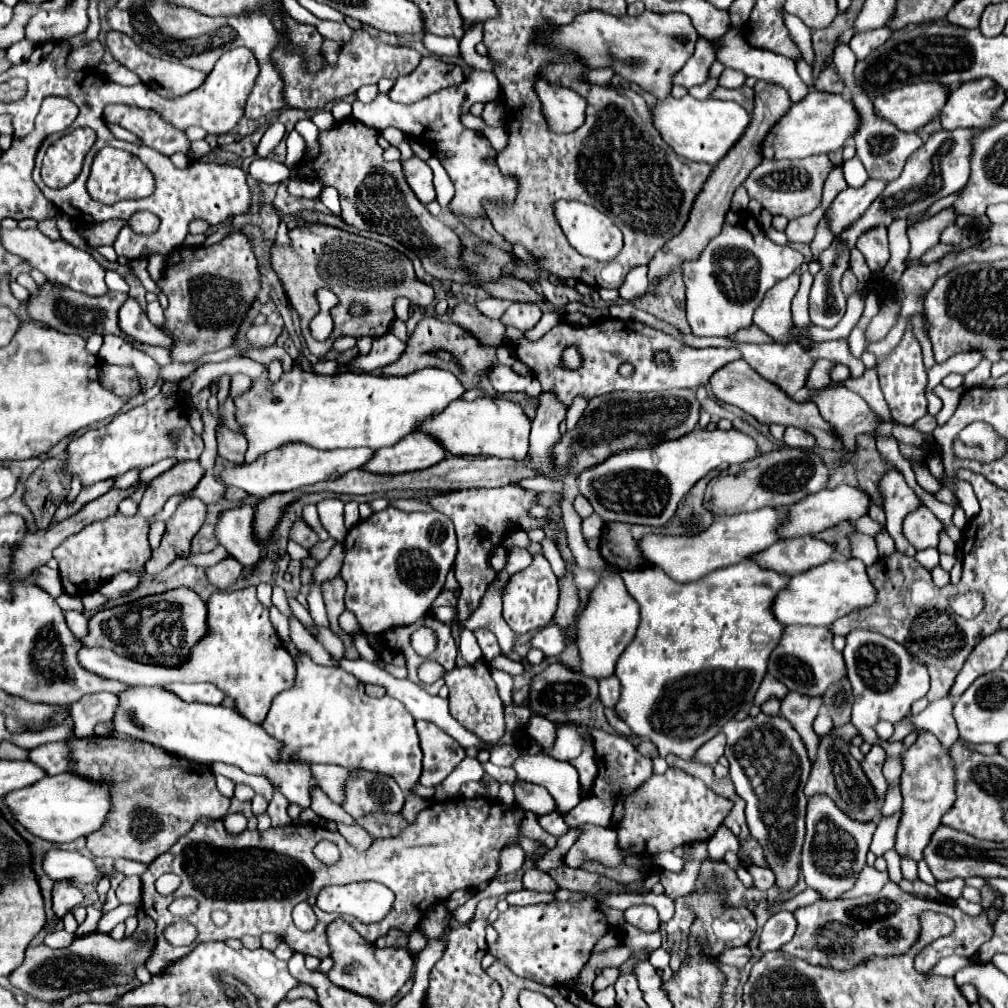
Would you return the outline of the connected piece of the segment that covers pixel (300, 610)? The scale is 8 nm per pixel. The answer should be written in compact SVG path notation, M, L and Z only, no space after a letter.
M289 600L289 604L291 604L291 610L293 610L295 618L299 618L303 624L313 624L313 620L311 620L311 616L309 616L307 608L303 608L297 600Z

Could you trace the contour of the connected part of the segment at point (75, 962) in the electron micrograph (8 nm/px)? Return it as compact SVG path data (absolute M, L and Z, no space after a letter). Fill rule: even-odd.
M139 912L139 926L131 938L121 942L113 940L109 934L93 932L85 938L75 938L71 946L61 950L51 950L49 946L29 946L25 952L25 962L9 976L11 984L39 1000L61 1000L71 992L93 990L111 984L127 984L135 978L135 968L145 964L155 946L155 922Z

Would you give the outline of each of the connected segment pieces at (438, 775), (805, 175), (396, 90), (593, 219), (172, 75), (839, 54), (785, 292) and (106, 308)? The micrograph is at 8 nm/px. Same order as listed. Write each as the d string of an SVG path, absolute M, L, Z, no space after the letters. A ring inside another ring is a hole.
M415 720L415 728L423 750L423 774L419 782L423 786L437 786L465 758L465 750L431 722Z
M811 156L803 160L763 160L743 182L749 198L757 200L771 214L781 214L789 220L805 216L821 204L823 184L833 170L829 156Z
M423 56L419 66L405 78L397 78L389 92L393 102L413 104L433 92L449 86L459 86L465 80L463 68L457 64L447 64L435 56Z
M559 200L555 204L555 216L569 240L569 244L573 248L577 248L583 256L589 256L593 260L599 262L607 262L613 260L621 248L623 248L623 234L619 232L619 228L603 214L599 212L595 206L587 206L583 202L567 202L567 200Z
M109 32L105 46L109 48L109 52L113 54L113 58L115 58L117 62L121 62L125 68L133 70L135 74L139 74L145 84L157 84L157 86L149 86L149 88L155 90L155 92L159 92L159 94L165 96L165 98L183 96L183 94L191 92L191 90L199 88L199 86L203 84L203 80L207 78L207 76L205 76L203 72L199 72L199 70L187 68L187 66L177 64L177 62L173 64L173 62L165 62L165 60L161 60L161 58L149 56L147 52L143 52L143 50L141 50L127 34L123 34L123 32Z
M839 44L835 54L833 54L833 64L837 68L837 72L841 72L841 76L847 80L847 88L851 90L853 94L853 102L855 102L855 108L863 120L863 124L859 124L859 132L855 132L855 144L857 144L857 156L861 158L869 178L875 178L875 180L887 180L891 182L893 178L899 178L899 172L903 172L903 164L907 162L907 158L923 146L923 140L917 132L901 132L897 130L893 124L885 122L885 120L879 120L873 112L873 104L871 100L861 92L861 88L855 84L855 78L853 78L853 70L855 68L855 54L851 52L851 48L847 44Z
M791 274L789 278L781 280L779 284L775 284L775 288L771 288L767 292L765 300L755 310L755 316L753 316L753 322L781 346L795 342L795 338L791 334L791 330L793 330L791 300L793 300L797 288L799 288L797 274ZM773 294L777 298L771 298Z
M47 282L41 288L37 298L29 298L29 316L31 320L37 320L49 328L55 328L59 332L79 334L83 338L91 334L99 334L99 336L115 334L115 336L127 338L123 336L123 332L119 332L119 318L117 318L117 312L121 304L125 302L123 298L125 296L119 292L109 292L105 296L87 296L83 292L75 292L71 288L63 288L63 286Z

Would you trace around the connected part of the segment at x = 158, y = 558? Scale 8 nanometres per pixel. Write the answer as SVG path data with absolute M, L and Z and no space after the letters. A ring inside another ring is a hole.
M187 498L185 502L181 502L177 506L175 514L167 522L167 528L165 528L159 548L153 550L151 558L147 560L145 572L155 576L169 562L173 562L175 556L189 554L191 538L199 532L203 520L205 520L205 504L201 500Z

